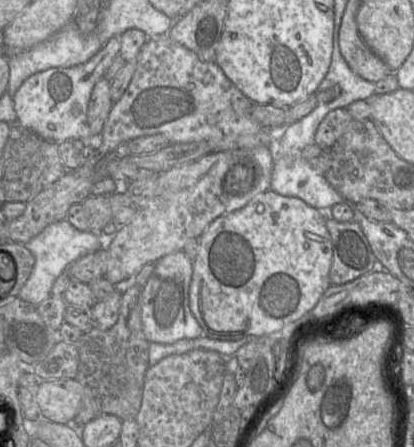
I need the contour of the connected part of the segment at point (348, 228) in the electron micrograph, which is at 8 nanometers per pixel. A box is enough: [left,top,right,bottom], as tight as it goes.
[326,219,378,285]

